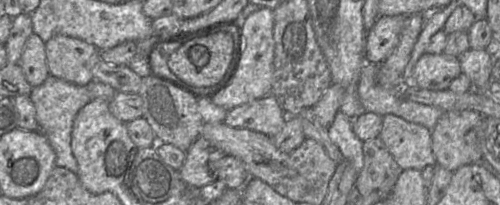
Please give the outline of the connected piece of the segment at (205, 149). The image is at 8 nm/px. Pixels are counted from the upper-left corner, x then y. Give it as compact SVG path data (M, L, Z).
M199 137L186 151L186 158L178 170L180 178L189 186L200 189L214 181L216 177L210 168L214 162L226 156L215 149L207 140Z

